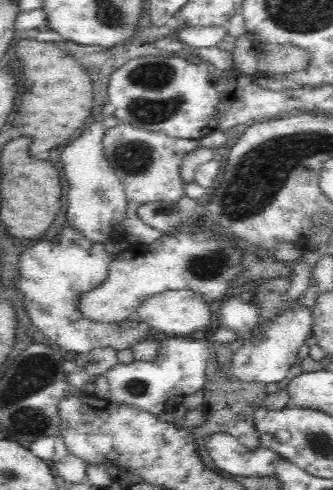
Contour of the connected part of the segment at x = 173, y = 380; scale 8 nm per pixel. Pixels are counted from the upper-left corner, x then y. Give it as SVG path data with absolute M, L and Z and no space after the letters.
M165 339L153 361L118 362L105 374L108 381L108 400L115 404L125 404L153 415L162 411L172 411L183 398L195 393L206 384L205 361L208 349L205 341L189 339Z

